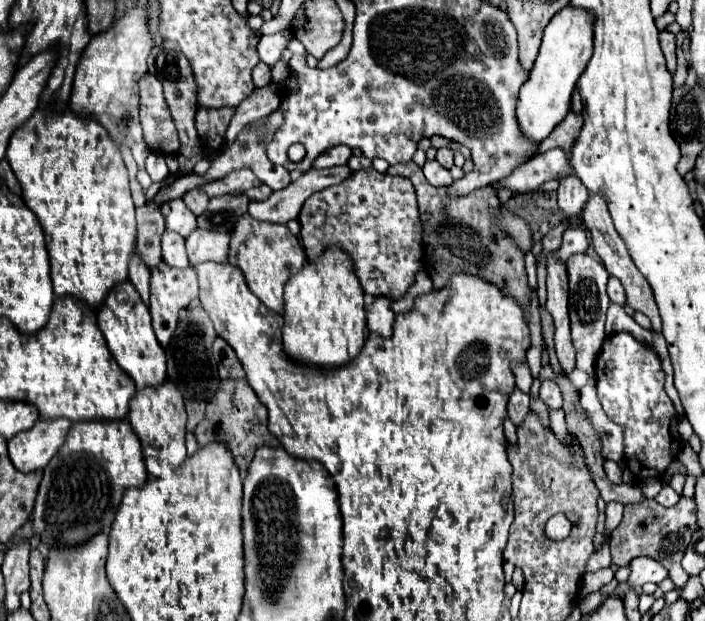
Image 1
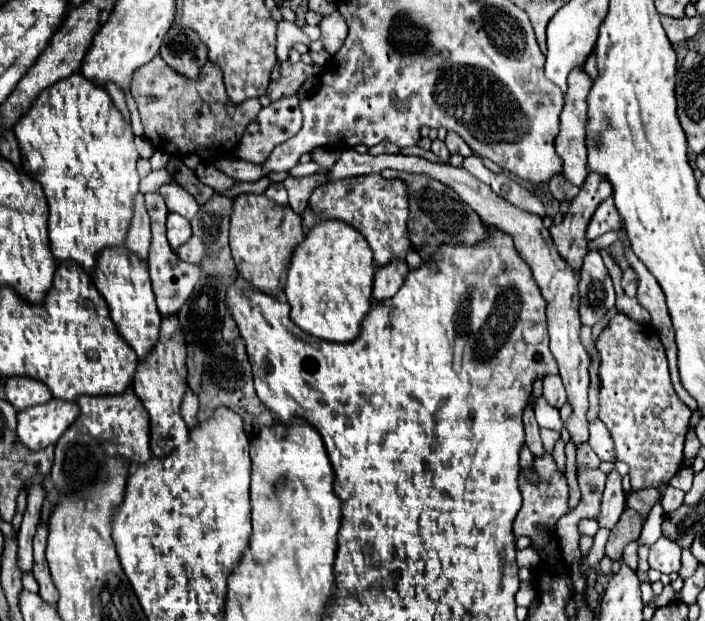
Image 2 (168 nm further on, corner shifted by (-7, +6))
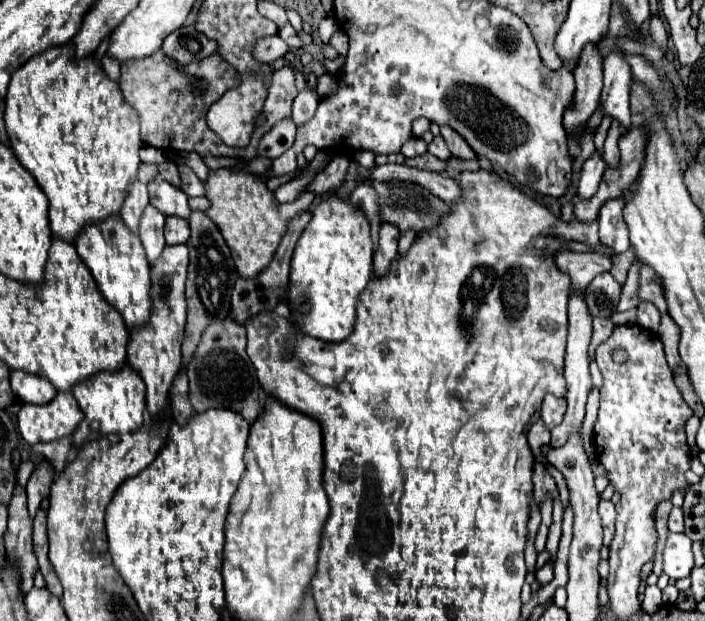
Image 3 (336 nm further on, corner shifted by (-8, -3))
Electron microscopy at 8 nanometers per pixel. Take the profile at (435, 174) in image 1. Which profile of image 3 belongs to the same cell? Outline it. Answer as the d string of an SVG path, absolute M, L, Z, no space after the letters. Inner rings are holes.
M442 135L434 137L434 139L428 143L428 153L436 155L438 159L448 159L448 157L450 157L450 151L448 151L448 147L446 147Z

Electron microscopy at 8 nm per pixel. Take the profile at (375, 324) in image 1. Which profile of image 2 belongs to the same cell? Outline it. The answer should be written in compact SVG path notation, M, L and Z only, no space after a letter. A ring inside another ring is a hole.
M395 260L389 266L379 268L373 278L373 298L377 302L393 298L399 292L399 288L403 286L407 272L409 272L409 268L403 260Z

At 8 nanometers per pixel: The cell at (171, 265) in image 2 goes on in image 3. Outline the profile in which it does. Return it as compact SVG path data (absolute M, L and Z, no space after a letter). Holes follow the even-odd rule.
M148 205L144 209L144 215L140 219L138 237L142 239L142 245L144 245L144 251L146 251L150 263L154 263L160 257L160 253L166 245L166 241L164 241L164 219L166 217L152 205Z

